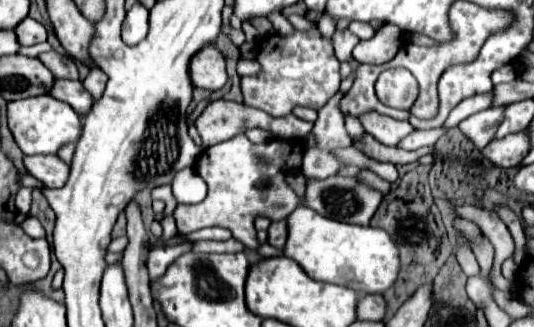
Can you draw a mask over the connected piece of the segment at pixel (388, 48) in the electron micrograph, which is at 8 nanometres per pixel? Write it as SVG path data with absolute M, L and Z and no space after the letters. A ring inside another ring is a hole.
M384 23L372 39L360 41L354 47L352 55L354 55L354 59L358 63L382 65L382 63L390 61L398 53L398 47L402 47L402 43L404 43L402 29L394 27L392 23Z

